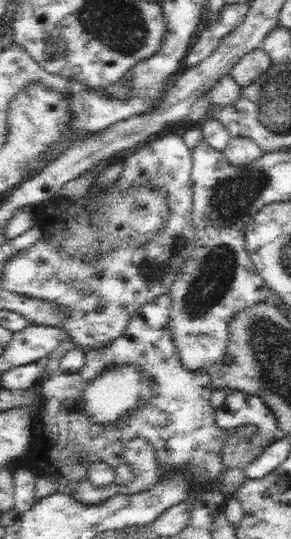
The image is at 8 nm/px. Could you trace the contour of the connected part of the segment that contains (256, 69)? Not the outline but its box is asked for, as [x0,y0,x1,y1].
[229,47,271,87]

